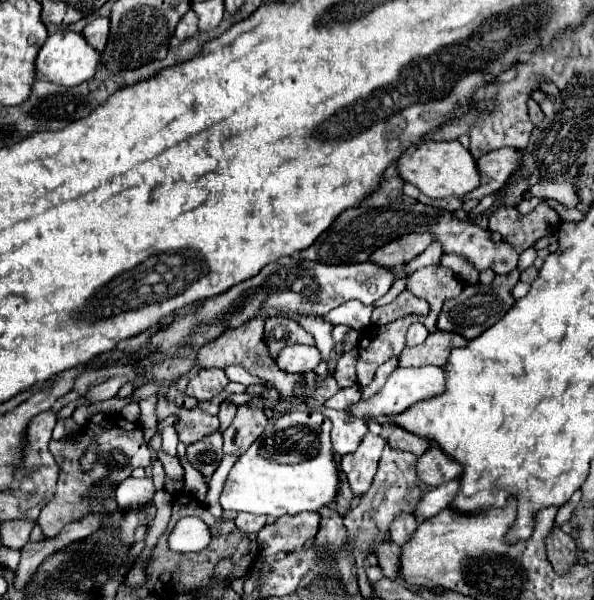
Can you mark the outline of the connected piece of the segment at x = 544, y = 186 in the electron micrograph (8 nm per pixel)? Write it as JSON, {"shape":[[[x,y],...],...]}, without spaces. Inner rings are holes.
{"shape":[[[536,183],[530,187],[530,193],[532,197],[550,197],[550,199],[556,199],[568,207],[576,207],[576,191],[570,183]]]}

